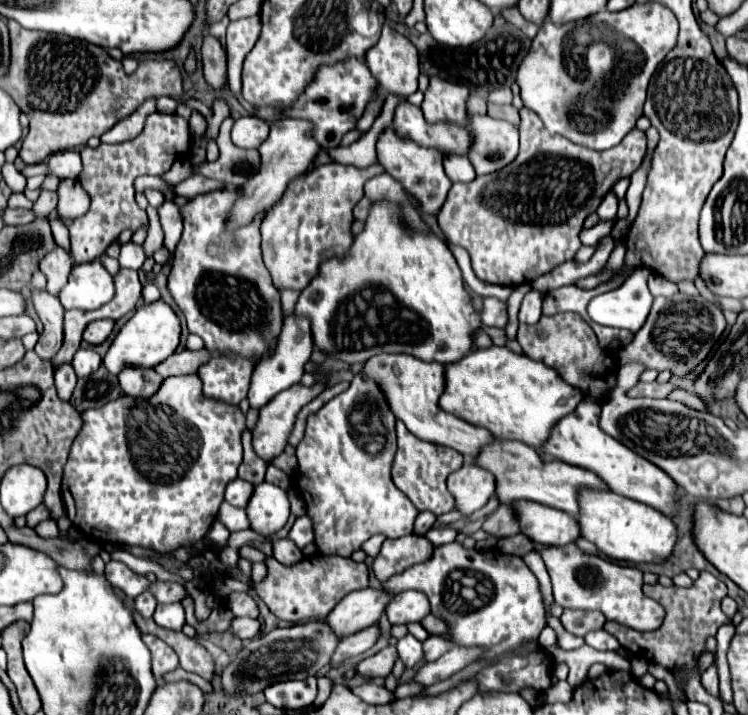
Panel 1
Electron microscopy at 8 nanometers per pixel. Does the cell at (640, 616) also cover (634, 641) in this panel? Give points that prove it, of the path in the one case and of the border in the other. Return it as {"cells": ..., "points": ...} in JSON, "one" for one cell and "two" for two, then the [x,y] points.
{"cells":"two","points":[[611,621],[628,628],[633,628],[638,632],[648,633],[658,630],[665,618],[664,607],[653,598],[646,596],[643,593],[643,589]]}

